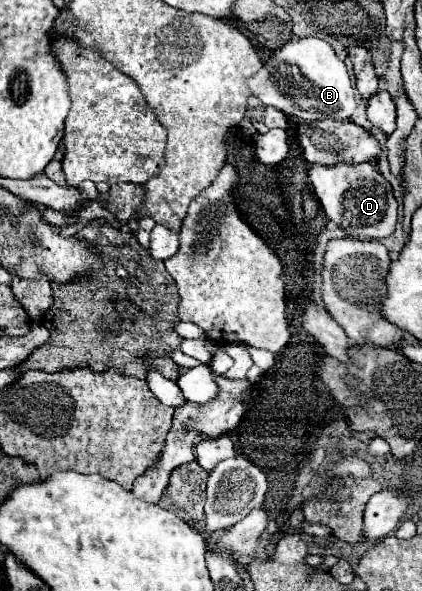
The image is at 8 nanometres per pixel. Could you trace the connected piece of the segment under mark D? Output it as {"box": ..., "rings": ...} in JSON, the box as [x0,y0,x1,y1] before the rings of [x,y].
{"box":[308,161,396,239],"rings":[[[364,161],[358,165],[338,163],[338,165],[310,165],[308,179],[314,193],[330,221],[346,231],[346,235],[356,239],[382,239],[390,237],[396,227],[396,199],[392,195],[390,183],[378,171],[376,161]]]}

